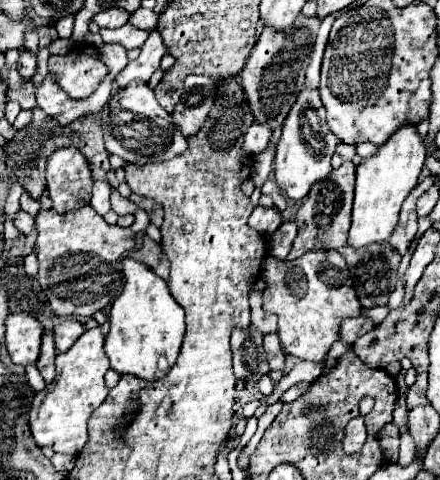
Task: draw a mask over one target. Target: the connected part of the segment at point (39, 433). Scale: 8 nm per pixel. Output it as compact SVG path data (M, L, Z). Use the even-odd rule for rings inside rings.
M101 327L87 329L77 343L67 351L59 353L55 359L57 379L53 389L33 405L31 409L31 433L39 447L51 447L55 453L79 453L87 443L87 419L105 401L109 389L105 385L105 373L109 371L109 359L103 351L105 335Z

